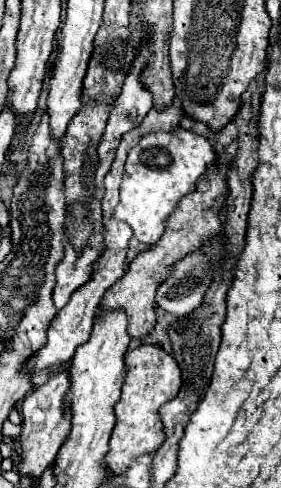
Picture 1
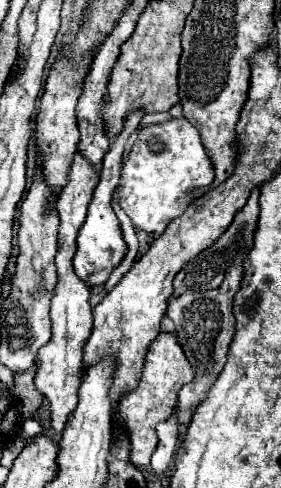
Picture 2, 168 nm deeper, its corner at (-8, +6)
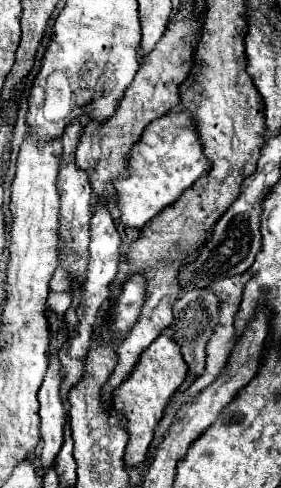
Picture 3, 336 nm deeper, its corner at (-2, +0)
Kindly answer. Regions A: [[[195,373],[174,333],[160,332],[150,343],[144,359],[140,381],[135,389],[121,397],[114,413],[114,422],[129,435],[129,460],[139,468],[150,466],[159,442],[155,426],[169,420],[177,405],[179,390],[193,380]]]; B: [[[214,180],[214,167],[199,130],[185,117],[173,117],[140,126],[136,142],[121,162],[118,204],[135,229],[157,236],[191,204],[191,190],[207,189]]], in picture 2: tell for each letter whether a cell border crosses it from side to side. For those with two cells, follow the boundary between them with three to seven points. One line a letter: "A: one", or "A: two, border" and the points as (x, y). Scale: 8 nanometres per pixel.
A: one
B: one

